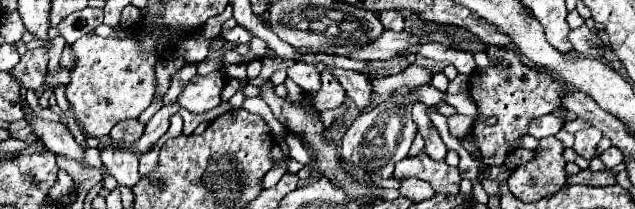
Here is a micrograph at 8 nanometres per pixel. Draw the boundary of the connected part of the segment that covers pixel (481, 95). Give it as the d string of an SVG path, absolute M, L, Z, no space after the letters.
M490 45L487 54L492 60L507 58L509 66L501 64L489 68L477 68L471 74L471 98L477 104L479 114L483 116L497 116L499 120L493 126L485 126L481 120L476 120L472 134L477 138L477 146L481 150L485 166L499 166L503 164L505 156L517 148L517 140L527 134L527 126L533 118L549 114L555 106L561 106L561 92L565 90L557 80L549 74L541 74L537 68L525 66L513 52L505 47Z

